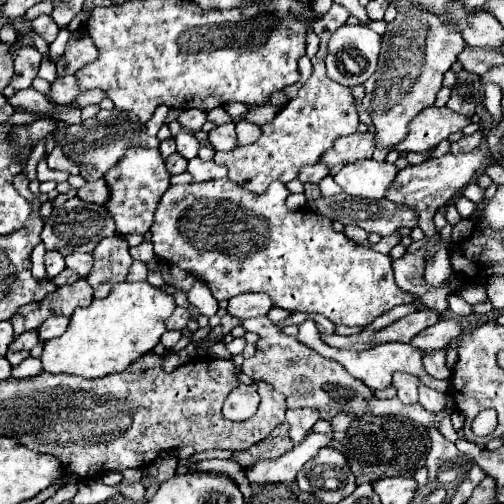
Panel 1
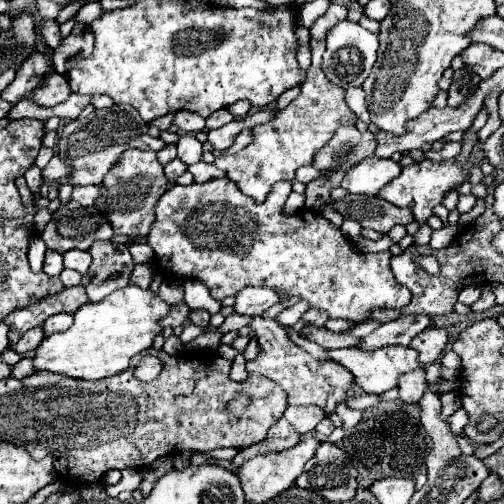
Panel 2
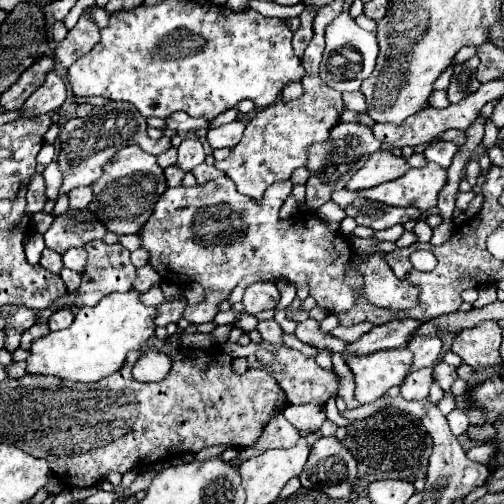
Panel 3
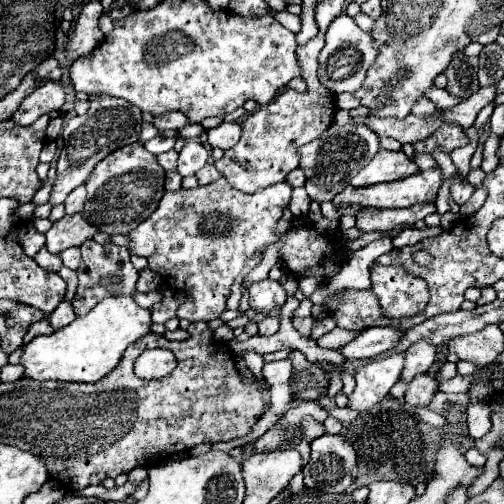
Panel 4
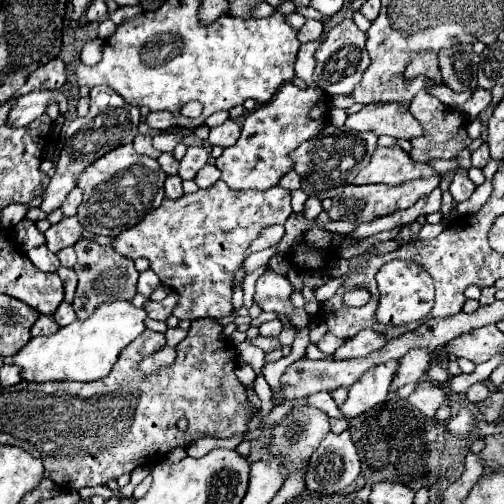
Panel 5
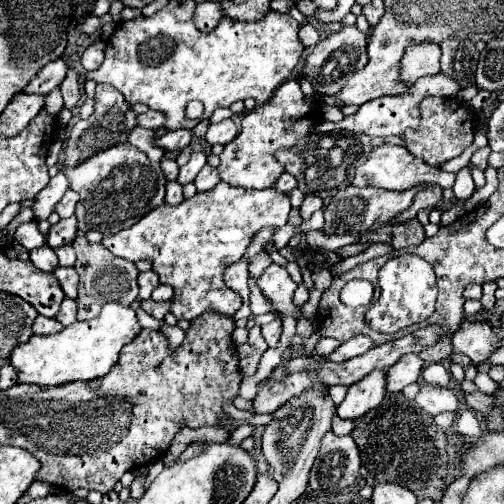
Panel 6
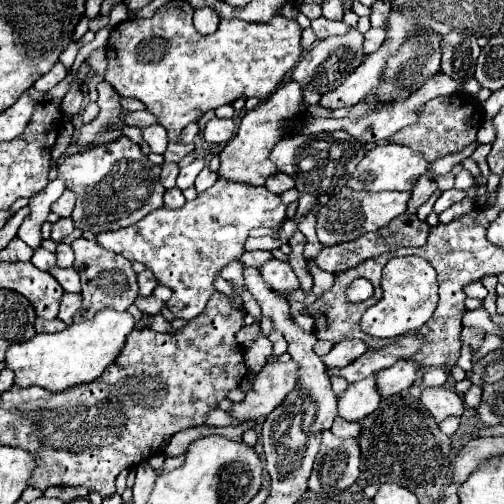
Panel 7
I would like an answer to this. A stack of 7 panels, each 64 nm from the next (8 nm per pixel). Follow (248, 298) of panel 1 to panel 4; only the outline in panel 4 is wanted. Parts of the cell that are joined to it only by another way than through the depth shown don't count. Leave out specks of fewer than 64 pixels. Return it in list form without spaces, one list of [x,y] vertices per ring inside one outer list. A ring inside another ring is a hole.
[[[270,278],[252,284],[248,288],[248,294],[250,294],[250,308],[256,312],[270,312],[286,302],[284,288]]]

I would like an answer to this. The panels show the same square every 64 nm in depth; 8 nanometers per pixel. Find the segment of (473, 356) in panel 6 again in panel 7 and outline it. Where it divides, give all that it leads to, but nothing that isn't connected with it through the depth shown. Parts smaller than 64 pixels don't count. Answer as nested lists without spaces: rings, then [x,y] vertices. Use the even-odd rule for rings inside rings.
[[[464,326],[464,328],[462,328],[462,332],[460,332],[460,342],[462,342],[462,344],[466,344],[466,346],[470,348],[470,352],[472,352],[472,354],[476,354],[476,350],[478,350],[478,348],[482,346],[482,342],[484,342],[484,336],[486,336],[486,332],[484,332],[484,330]]]

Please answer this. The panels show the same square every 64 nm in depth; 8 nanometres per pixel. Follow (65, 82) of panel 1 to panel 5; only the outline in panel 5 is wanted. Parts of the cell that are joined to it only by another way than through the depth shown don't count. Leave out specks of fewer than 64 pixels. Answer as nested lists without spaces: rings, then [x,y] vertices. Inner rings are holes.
[[[34,90],[34,92],[18,98],[18,102],[12,106],[12,112],[8,116],[8,124],[12,124],[12,126],[26,126],[26,124],[30,124],[40,114],[46,112],[50,100],[58,102],[62,114],[66,112],[68,100],[66,100],[66,96],[60,90]]]

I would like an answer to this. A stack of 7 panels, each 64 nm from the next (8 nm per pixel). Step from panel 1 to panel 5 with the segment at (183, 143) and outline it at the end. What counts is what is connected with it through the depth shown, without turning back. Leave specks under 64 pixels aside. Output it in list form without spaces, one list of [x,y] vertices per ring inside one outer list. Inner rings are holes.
[[[188,146],[184,158],[180,160],[180,172],[178,172],[178,176],[180,176],[182,180],[194,178],[196,172],[208,162],[208,156],[210,156],[210,154],[206,152],[204,146]]]

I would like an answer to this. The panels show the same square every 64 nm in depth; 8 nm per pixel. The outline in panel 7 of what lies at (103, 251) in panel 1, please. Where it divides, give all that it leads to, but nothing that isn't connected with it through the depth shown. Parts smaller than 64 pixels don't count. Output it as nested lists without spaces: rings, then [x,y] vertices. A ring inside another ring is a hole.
[[[78,238],[72,242],[74,250],[74,270],[80,274],[82,280],[82,306],[76,312],[74,322],[82,322],[88,318],[94,318],[96,312],[102,308],[116,308],[116,310],[126,310],[128,306],[134,304],[138,298],[138,284],[136,284],[136,272],[132,270],[132,262],[128,262],[124,256],[118,256],[110,250],[104,250],[98,242],[90,242],[86,238]]]

